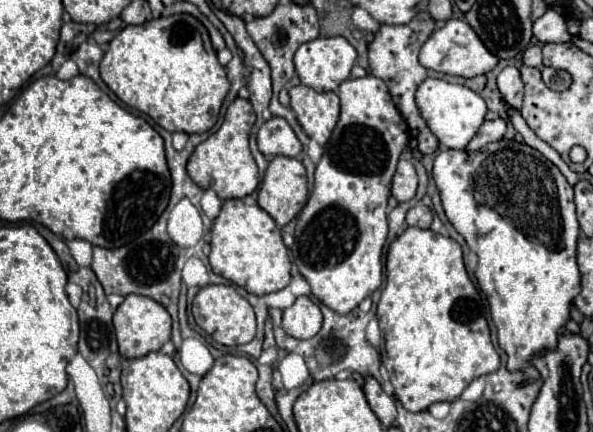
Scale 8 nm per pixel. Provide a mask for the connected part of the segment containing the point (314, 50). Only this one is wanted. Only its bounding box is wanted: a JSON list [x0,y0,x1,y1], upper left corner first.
[294,37,356,91]

